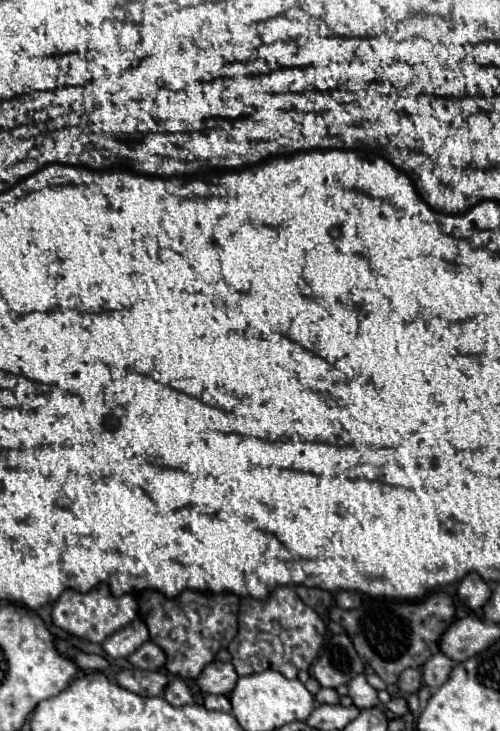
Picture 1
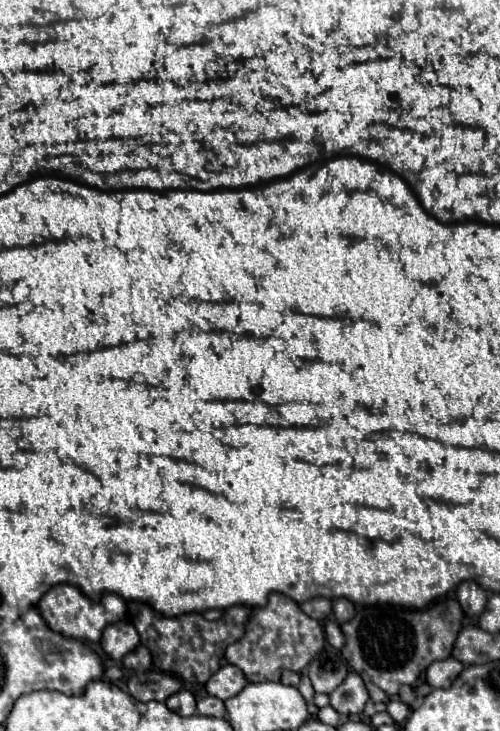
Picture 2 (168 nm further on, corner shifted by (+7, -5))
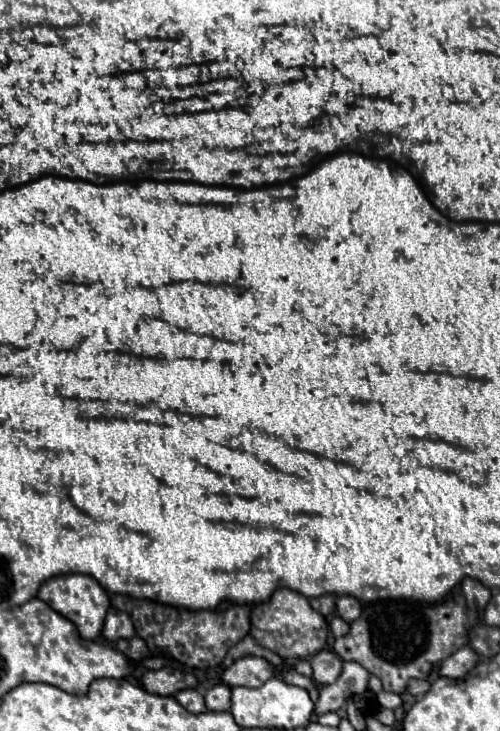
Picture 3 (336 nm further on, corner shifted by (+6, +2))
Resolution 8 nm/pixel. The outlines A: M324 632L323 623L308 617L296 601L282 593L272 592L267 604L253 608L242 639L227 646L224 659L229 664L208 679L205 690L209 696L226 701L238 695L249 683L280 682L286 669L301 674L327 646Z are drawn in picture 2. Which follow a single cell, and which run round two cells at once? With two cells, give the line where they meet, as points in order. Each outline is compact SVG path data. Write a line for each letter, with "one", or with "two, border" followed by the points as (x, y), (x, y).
A: two, border (229, 664), (235, 664), (249, 682)

